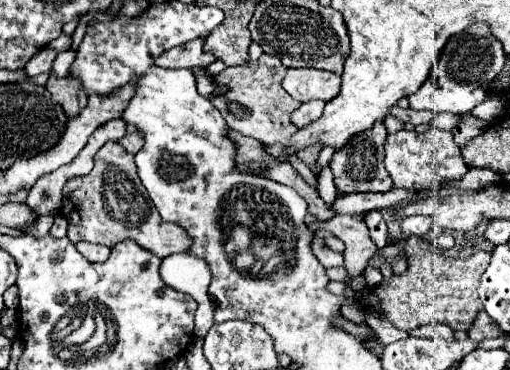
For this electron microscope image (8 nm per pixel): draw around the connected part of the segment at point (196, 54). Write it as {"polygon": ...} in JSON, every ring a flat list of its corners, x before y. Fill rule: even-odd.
{"polygon":[[193,39,187,45,181,45,181,47,175,47,167,53,163,53,155,63,159,67,173,67,173,69,177,69,177,67,185,67,185,69,207,67,215,59,205,55,203,45,205,45,205,39]]}

